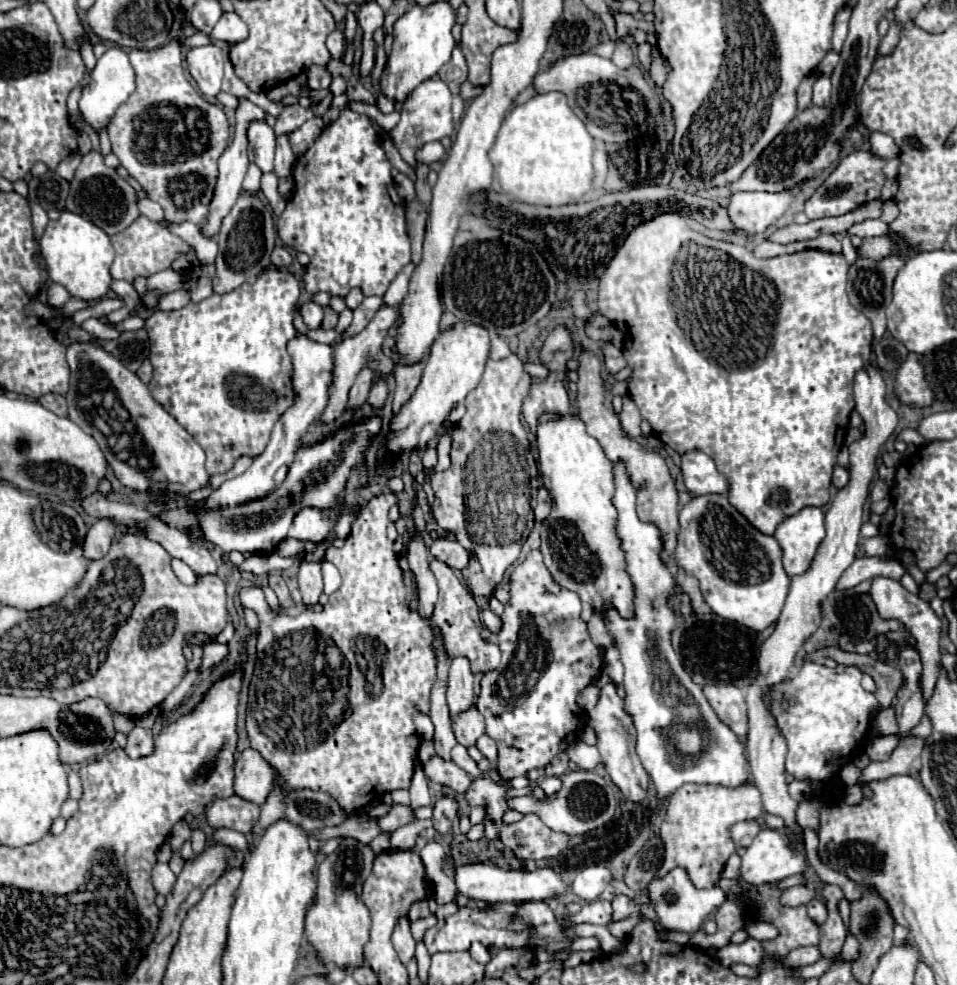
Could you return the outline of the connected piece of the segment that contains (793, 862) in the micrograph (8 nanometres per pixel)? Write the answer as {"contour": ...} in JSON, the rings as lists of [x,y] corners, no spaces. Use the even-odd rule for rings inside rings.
{"contour":[[[764,828],[746,848],[740,864],[740,880],[752,886],[778,882],[804,872],[806,858],[790,848],[788,834]]]}

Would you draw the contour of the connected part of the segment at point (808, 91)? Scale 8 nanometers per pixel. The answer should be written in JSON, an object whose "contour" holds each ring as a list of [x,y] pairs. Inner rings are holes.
{"contour":[[[814,74],[806,76],[798,88],[798,110],[806,110],[810,106],[810,98],[812,98],[812,84],[814,84]]]}

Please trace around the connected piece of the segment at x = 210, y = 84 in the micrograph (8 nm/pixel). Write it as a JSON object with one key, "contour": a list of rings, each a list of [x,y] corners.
{"contour":[[[212,44],[188,50],[186,66],[206,98],[214,98],[220,92],[222,64],[222,50]]]}

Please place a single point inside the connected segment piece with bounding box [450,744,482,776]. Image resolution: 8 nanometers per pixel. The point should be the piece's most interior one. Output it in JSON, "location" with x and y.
{"location":[459,756]}

